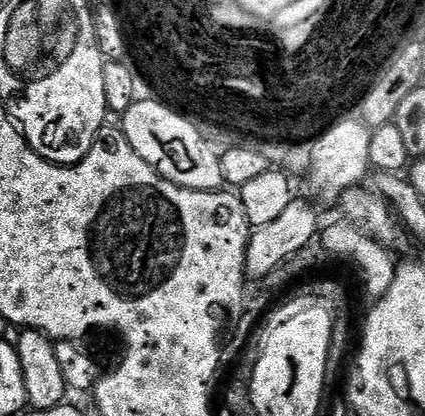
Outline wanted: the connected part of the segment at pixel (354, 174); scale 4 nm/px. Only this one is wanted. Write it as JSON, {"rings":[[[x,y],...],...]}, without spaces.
{"rings":[[[342,118],[332,124],[324,134],[318,135],[312,144],[311,162],[307,167],[309,187],[313,195],[321,203],[336,204],[353,187],[362,186],[366,182],[371,168],[370,137],[372,130],[358,118]]]}

